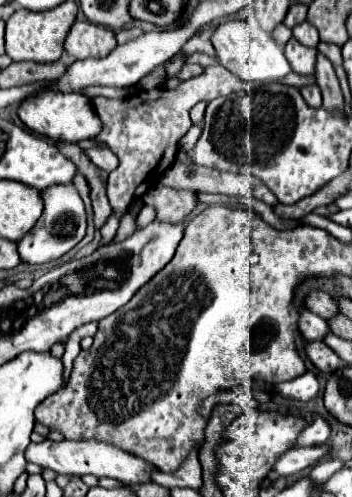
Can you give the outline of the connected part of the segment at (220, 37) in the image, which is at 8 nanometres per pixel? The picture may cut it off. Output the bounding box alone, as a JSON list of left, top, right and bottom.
[212,20,292,82]

